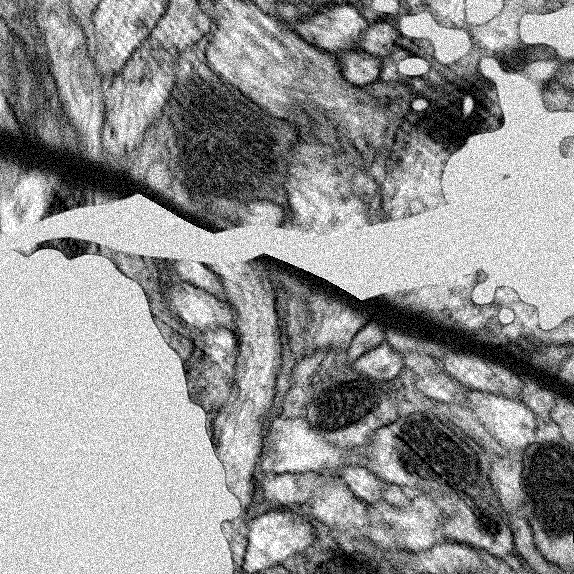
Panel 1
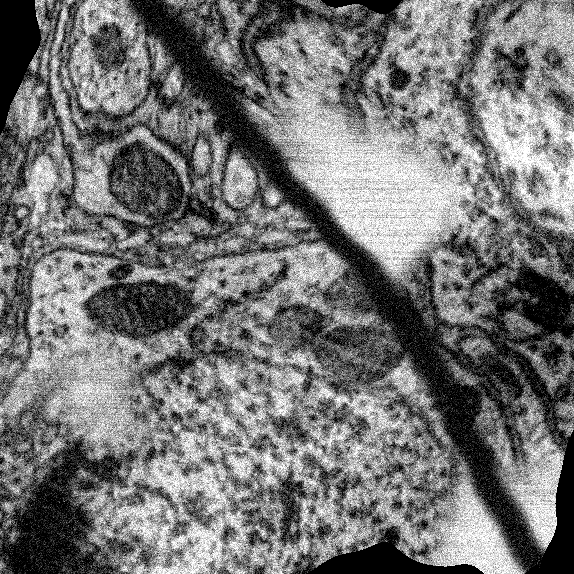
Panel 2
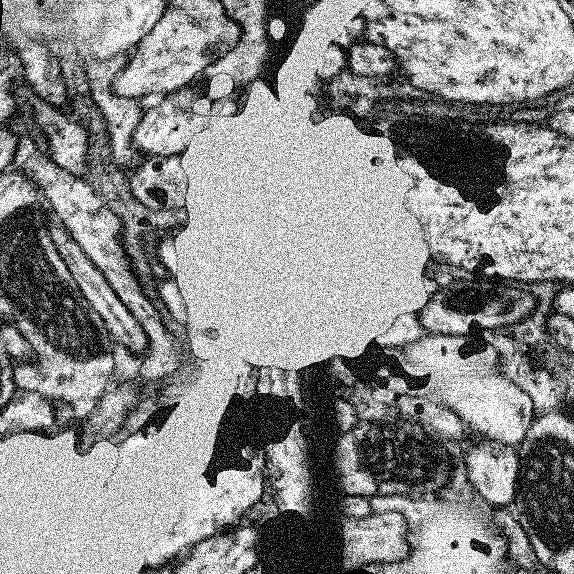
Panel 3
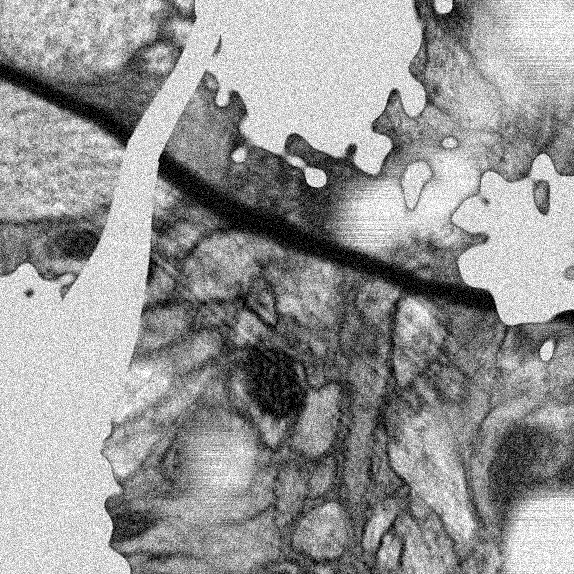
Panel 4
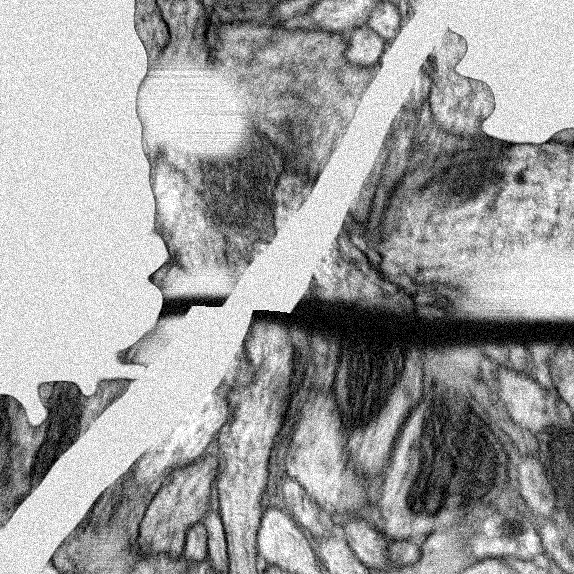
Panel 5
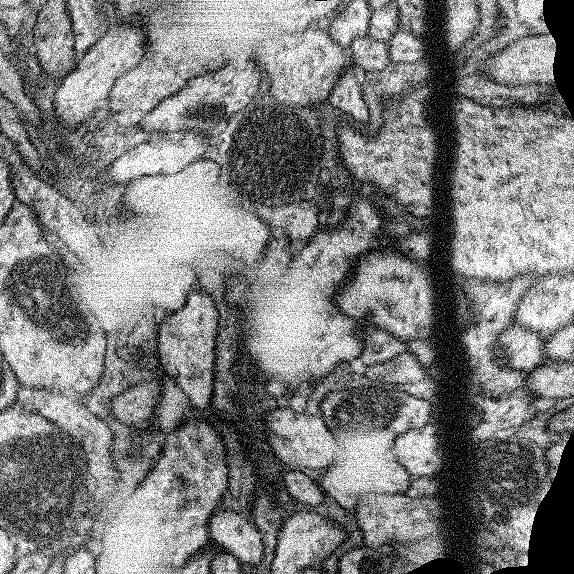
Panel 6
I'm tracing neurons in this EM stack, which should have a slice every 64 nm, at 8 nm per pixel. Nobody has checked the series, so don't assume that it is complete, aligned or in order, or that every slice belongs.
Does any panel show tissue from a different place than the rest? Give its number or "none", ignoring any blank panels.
2

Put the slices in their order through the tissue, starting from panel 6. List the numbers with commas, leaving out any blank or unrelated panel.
6, 4, 3, 1, 5

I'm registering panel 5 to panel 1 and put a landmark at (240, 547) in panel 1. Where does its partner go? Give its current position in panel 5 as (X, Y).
(253, 525)

